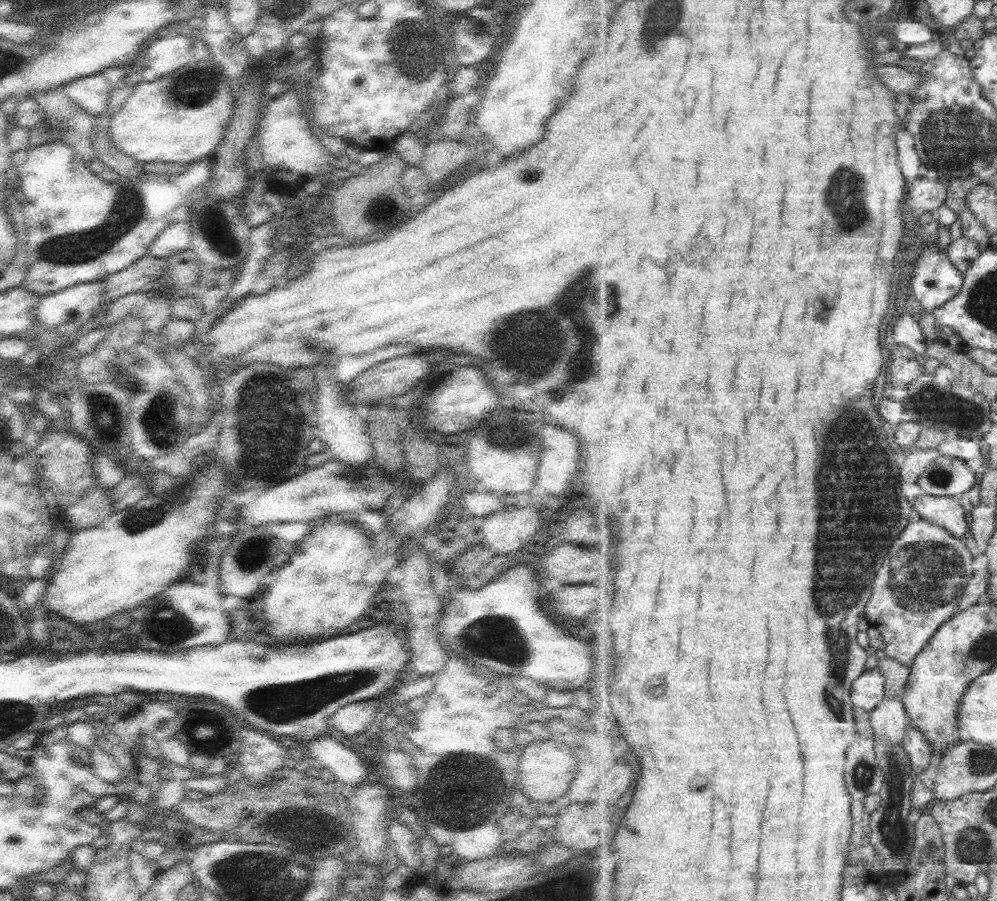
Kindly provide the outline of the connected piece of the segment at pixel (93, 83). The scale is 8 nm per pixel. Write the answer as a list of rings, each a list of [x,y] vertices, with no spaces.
[[[106,72],[77,78],[66,83],[65,89],[70,98],[88,114],[97,117],[108,113],[112,82],[106,78]]]

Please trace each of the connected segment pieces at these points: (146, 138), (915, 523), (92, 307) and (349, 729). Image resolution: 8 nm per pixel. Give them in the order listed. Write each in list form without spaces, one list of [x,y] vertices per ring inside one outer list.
[[[210,52],[204,60],[192,60],[168,78],[140,82],[120,110],[111,113],[109,133],[112,142],[138,162],[188,165],[212,155],[223,143],[234,108],[229,80]]]
[[[915,514],[876,573],[872,598],[865,610],[870,626],[885,636],[883,649],[888,657],[912,667],[943,624],[960,611],[964,591],[977,571],[977,556],[972,546],[966,546],[965,539]]]
[[[96,281],[44,295],[36,311],[38,323],[44,329],[54,330],[72,321],[82,327],[101,308],[102,293],[104,288],[100,286],[100,281]]]
[[[374,699],[360,702],[352,702],[350,705],[342,706],[330,718],[333,724],[342,734],[351,740],[362,736],[366,728],[374,722],[376,712],[380,710]]]

